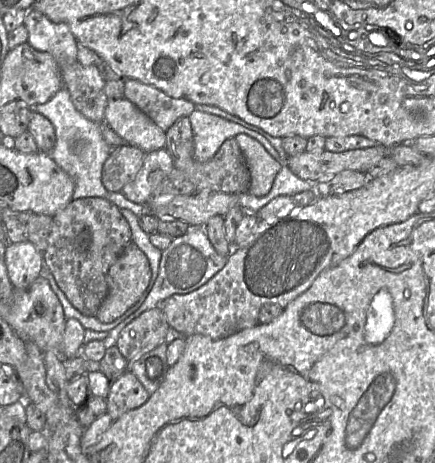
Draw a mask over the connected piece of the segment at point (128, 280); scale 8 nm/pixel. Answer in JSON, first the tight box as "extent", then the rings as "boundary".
{"extent":[95,242,154,323],"boundary":[[[131,242],[109,268],[108,294],[95,317],[101,322],[110,323],[125,313],[126,317],[132,314],[150,292],[154,284],[154,282],[151,281],[151,276],[152,272],[148,258],[135,243]]]}

